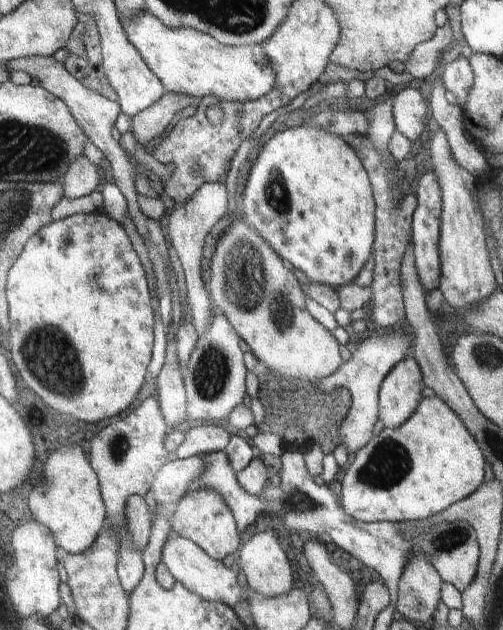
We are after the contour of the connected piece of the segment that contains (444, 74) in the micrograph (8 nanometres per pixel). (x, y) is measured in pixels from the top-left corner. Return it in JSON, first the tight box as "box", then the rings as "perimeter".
{"box":[440,55,473,109],"perimeter":[[[459,55],[440,70],[443,88],[454,95],[455,104],[462,109],[468,90],[473,84],[473,73],[468,60]]]}

